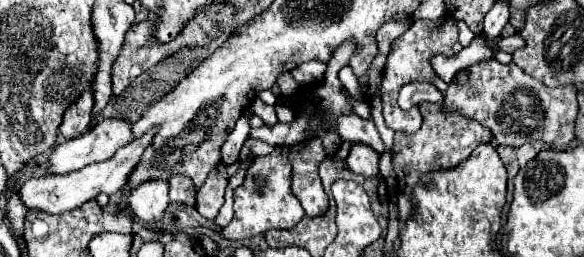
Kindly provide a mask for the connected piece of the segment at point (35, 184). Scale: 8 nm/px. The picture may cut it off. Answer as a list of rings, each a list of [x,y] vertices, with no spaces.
[[[149,131],[147,135],[143,135],[143,139],[131,141],[127,143],[127,147],[121,147],[111,159],[103,161],[103,163],[95,163],[91,167],[83,167],[79,171],[71,171],[67,175],[45,175],[45,177],[31,177],[29,181],[25,181],[17,195],[21,199],[21,203],[27,209],[39,209],[45,213],[67,213],[73,211],[77,207],[81,207],[83,203],[87,203],[89,199],[95,199],[99,193],[115,193],[119,189],[125,187],[129,173],[133,171],[135,163],[141,159],[143,151],[147,149],[147,145],[151,143],[155,131]]]

